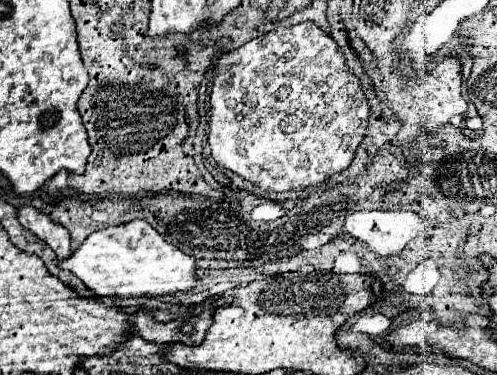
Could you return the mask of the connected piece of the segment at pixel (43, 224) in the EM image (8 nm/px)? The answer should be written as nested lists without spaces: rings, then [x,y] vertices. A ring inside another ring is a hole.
[[[19,207],[17,209],[19,221],[25,229],[29,229],[31,233],[35,233],[41,241],[45,241],[57,255],[59,261],[67,259],[73,251],[71,251],[71,237],[69,231],[63,225],[53,223],[47,215],[39,213],[33,207]]]

